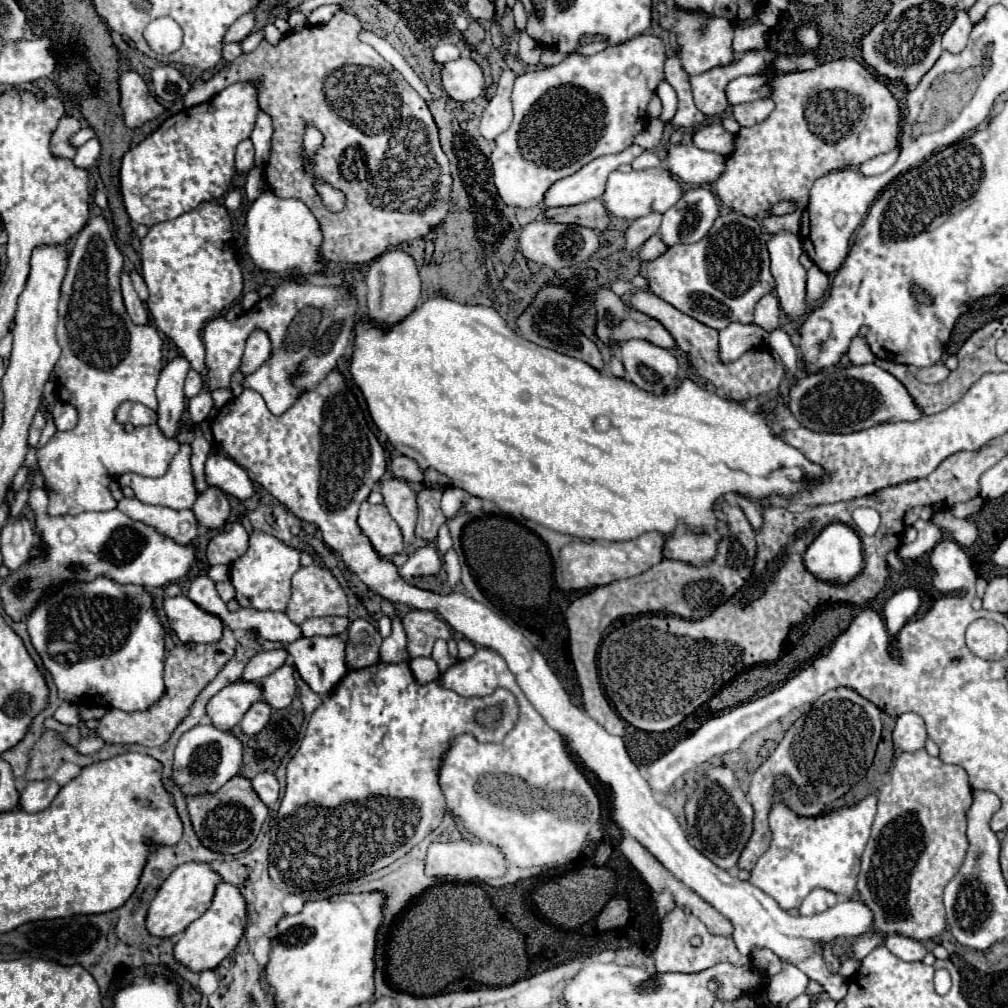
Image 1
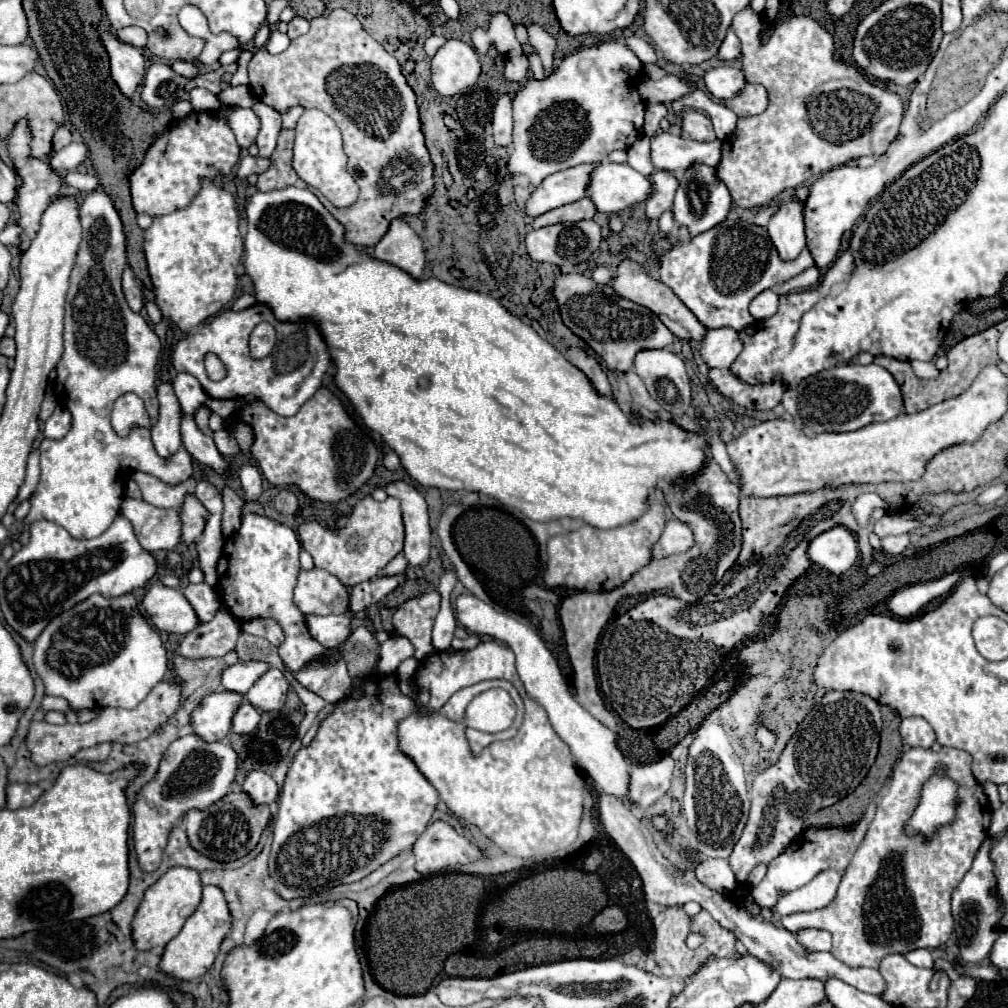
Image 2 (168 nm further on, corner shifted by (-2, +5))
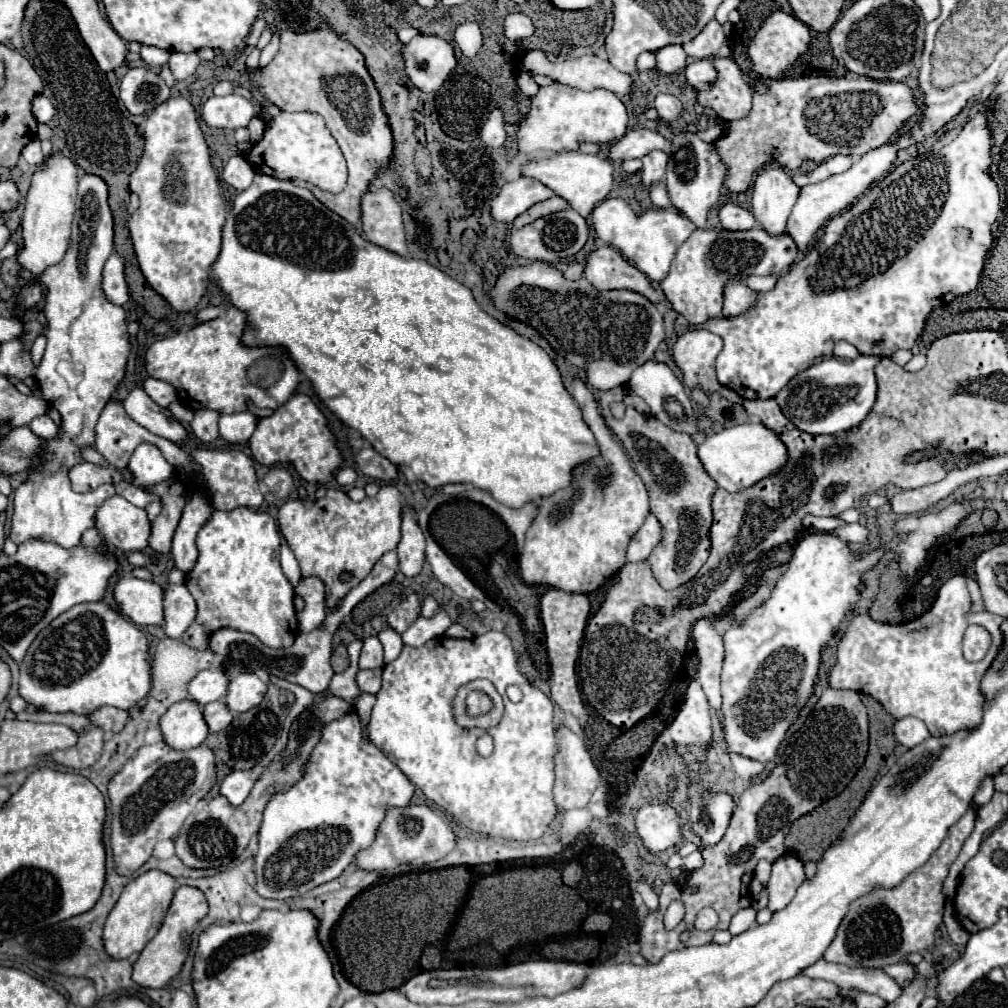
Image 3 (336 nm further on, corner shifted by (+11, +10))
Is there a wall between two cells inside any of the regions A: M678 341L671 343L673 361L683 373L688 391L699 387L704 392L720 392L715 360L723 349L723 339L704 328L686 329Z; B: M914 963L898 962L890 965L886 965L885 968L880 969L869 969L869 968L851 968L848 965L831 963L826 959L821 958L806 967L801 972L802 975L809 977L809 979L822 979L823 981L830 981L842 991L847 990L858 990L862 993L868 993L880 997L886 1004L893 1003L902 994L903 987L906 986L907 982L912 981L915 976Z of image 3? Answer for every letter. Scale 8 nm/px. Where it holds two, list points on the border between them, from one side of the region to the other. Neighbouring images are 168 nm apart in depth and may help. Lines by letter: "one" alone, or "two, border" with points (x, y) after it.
A: one
B: two, border (881, 970), (891, 976), (902, 988)

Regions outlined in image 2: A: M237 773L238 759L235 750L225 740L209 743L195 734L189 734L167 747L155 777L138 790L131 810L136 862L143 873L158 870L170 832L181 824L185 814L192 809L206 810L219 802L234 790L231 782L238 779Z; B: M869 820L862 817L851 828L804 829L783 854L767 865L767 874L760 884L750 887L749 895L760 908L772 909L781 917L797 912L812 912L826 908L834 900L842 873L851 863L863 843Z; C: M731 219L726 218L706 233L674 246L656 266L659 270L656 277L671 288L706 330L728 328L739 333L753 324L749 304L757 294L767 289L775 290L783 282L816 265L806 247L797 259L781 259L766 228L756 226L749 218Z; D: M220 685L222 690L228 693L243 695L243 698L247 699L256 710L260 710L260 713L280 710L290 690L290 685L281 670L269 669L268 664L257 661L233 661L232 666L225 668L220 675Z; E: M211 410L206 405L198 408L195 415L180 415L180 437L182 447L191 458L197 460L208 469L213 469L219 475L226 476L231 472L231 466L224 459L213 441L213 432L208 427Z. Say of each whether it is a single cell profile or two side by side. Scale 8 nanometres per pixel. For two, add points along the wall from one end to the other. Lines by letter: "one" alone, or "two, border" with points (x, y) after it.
A: one
B: two, border (841, 873), (833, 868), (819, 871), (806, 884), (785, 890), (772, 908)
C: one
D: two, border (268, 668), (248, 688), (244, 695)
E: two, border (194, 415), (197, 426), (205, 433), (211, 435)

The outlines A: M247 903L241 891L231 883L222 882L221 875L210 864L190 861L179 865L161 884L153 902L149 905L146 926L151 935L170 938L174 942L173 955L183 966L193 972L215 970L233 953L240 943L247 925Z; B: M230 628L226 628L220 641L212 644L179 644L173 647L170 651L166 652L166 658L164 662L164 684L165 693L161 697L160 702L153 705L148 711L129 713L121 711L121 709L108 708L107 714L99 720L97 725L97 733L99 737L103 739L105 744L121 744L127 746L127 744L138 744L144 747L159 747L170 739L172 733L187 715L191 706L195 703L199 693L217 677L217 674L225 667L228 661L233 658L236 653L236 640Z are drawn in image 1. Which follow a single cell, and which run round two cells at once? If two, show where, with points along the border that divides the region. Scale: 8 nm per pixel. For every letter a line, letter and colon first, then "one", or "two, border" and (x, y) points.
A: two, border (222, 882), (216, 887), (210, 905), (172, 939)
B: one

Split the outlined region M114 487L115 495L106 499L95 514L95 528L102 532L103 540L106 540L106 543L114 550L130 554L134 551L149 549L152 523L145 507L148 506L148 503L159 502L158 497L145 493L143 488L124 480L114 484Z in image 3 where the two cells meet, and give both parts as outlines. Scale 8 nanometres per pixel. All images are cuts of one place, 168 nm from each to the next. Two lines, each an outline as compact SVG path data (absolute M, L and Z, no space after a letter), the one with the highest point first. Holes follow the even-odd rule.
M124 480L114 484L114 487L115 494L121 495L121 497L127 499L127 501L136 505L136 507L145 508L148 506L148 503L159 502L158 497L145 493L143 488L139 488L137 485L128 483Z
M115 494L99 506L95 528L114 550L130 554L149 549L152 523L145 508L136 507Z

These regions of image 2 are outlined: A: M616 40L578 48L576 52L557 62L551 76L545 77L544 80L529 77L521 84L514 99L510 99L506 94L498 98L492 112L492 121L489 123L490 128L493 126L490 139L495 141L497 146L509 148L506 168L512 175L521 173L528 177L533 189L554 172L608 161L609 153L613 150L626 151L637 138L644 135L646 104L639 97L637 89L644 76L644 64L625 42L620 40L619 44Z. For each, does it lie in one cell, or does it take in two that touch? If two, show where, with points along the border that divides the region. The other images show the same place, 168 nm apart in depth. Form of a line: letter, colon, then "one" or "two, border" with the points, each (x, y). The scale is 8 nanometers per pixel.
A: two, border (512, 99), (511, 114), (513, 126), (509, 147)

